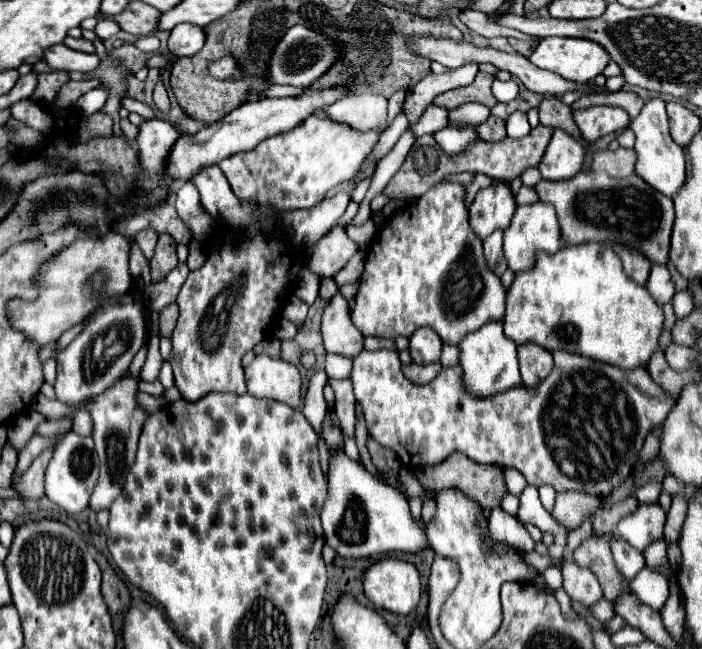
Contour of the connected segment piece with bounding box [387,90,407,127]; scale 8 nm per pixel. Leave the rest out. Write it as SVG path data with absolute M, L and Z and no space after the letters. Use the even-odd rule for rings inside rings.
M398 90L388 99L387 127L390 126L394 118L402 111L407 90Z

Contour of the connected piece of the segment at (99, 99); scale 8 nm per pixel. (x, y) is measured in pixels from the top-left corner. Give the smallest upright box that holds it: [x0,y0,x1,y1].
[77,88,105,116]

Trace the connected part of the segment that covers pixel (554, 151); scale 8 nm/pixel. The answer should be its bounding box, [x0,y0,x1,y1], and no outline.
[539,130,585,180]

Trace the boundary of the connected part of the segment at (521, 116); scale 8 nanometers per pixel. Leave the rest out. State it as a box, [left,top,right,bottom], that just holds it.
[507,112,531,138]

